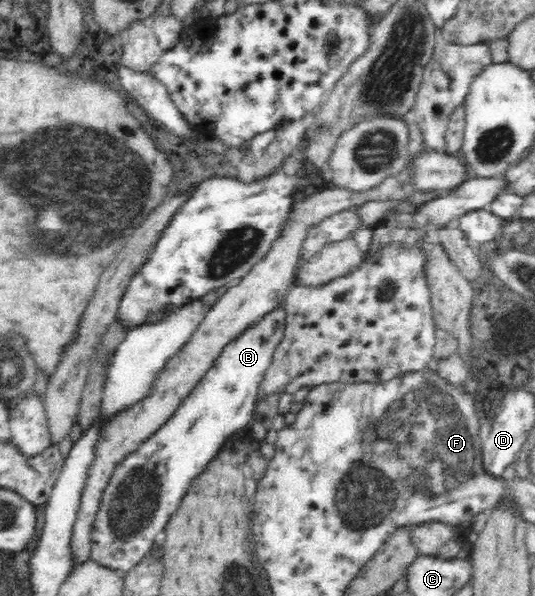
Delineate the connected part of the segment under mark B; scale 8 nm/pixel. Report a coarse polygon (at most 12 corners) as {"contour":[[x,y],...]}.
{"contour":[[283,305],[114,470],[89,561],[125,576],[252,422]]}

